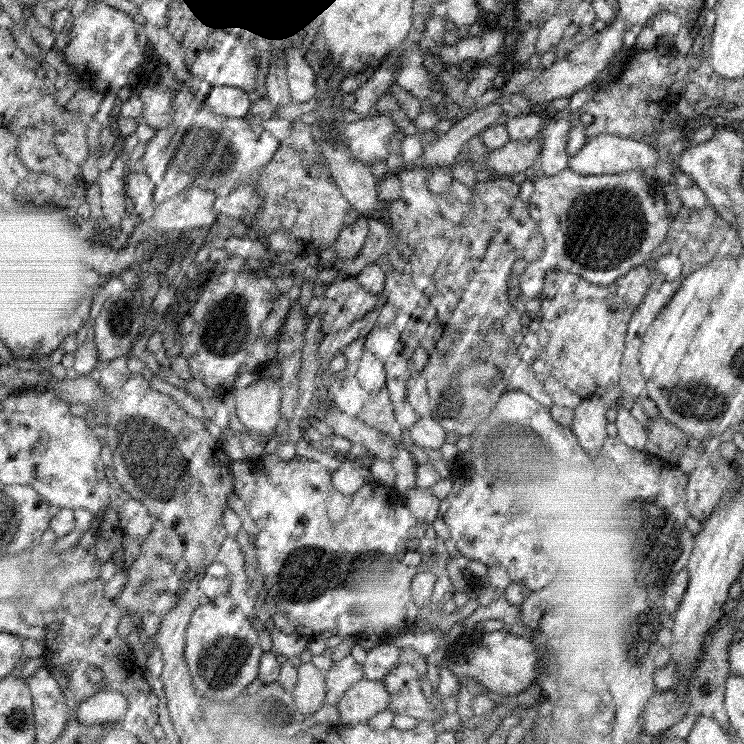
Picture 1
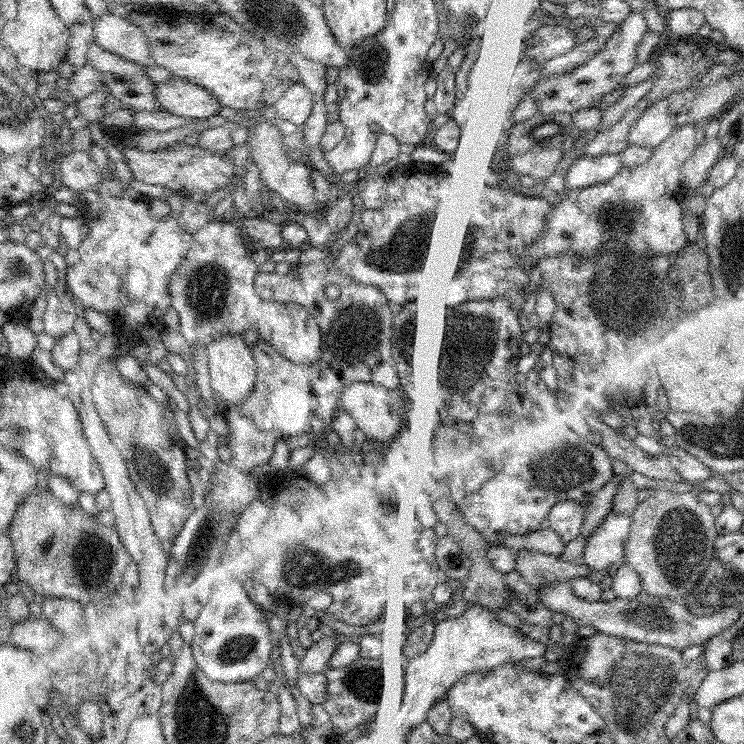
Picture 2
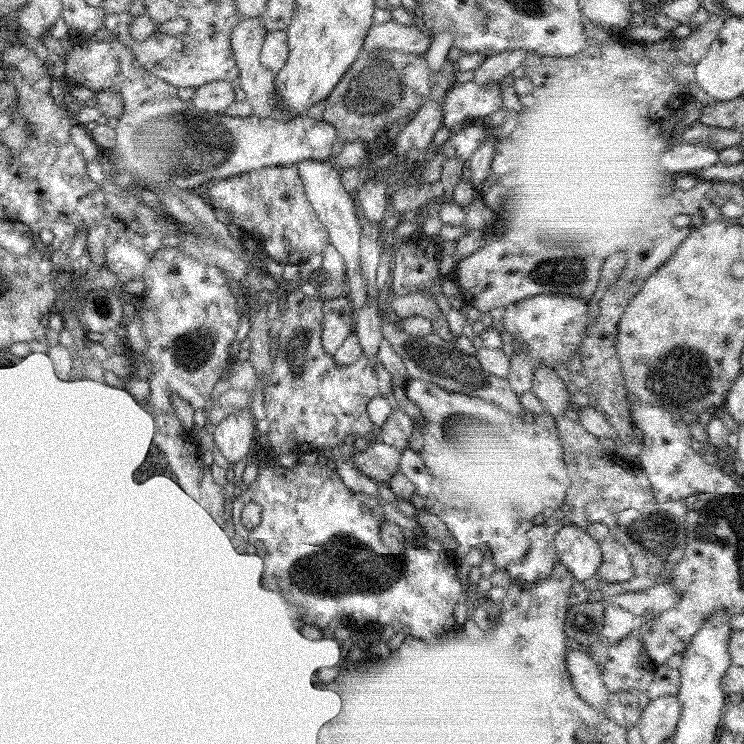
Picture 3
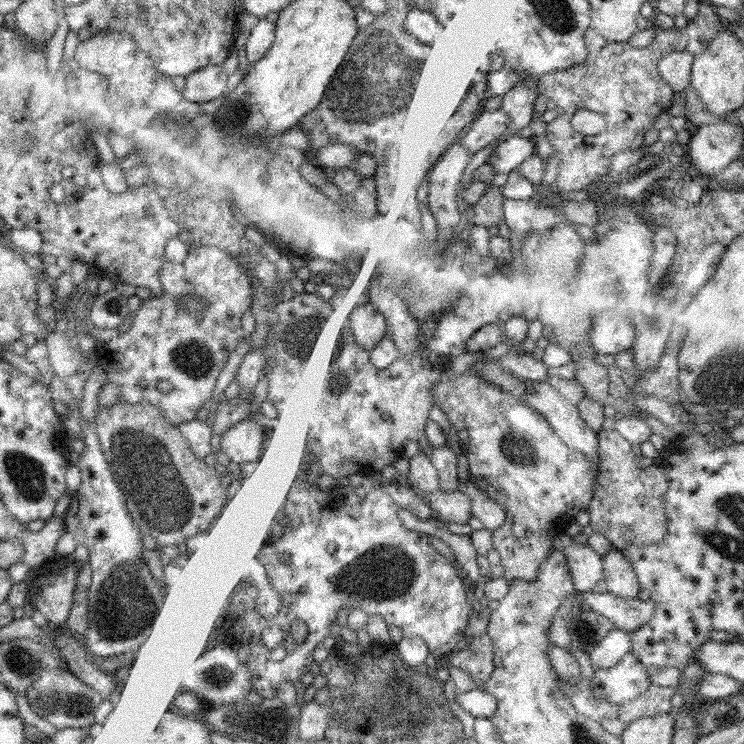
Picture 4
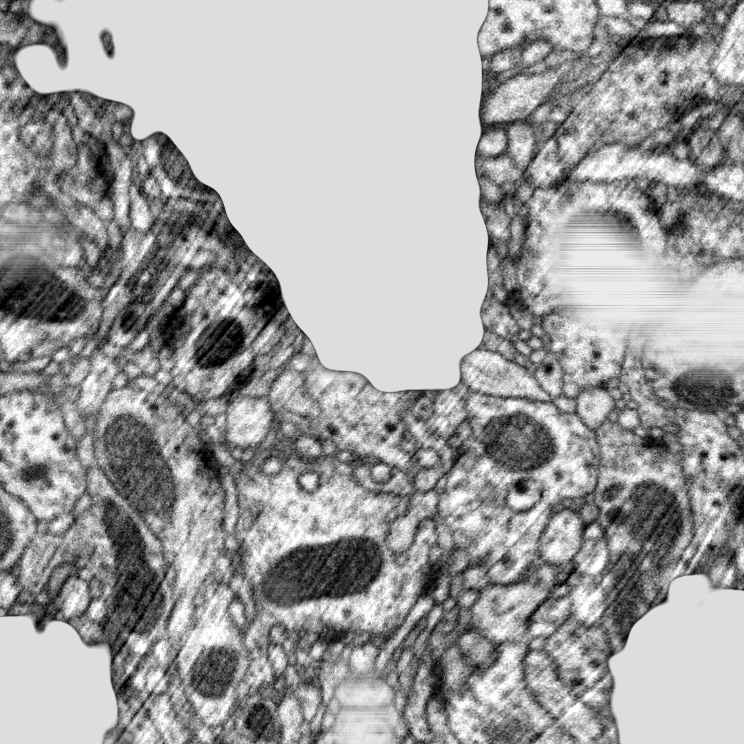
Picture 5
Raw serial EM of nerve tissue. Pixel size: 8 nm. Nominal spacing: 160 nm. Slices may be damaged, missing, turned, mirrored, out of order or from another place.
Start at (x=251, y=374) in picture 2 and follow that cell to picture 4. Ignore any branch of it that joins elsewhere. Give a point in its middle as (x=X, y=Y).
(x=241, y=443)

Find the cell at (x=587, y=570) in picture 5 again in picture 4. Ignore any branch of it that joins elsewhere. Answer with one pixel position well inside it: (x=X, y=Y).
(x=621, y=580)

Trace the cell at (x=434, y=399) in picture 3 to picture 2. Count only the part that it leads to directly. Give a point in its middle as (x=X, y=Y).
(x=548, y=465)

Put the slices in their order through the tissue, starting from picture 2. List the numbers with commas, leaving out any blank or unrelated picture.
2, 1, 5, 3, 4

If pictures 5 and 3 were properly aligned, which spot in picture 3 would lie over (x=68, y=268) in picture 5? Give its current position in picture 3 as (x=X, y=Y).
(x=22, y=253)

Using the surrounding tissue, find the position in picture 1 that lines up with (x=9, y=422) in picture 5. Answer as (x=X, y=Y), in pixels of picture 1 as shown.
(x=13, y=416)

